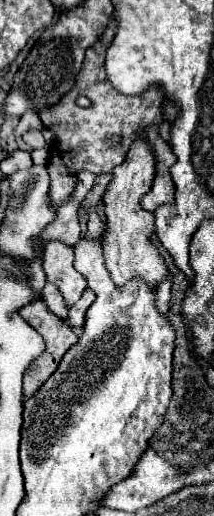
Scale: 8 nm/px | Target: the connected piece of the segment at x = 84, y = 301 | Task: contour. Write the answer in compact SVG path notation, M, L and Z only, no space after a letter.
M85 289L83 297L69 309L69 325L71 327L83 327L85 321L85 311L91 307L91 303L95 301L95 293L91 289Z

